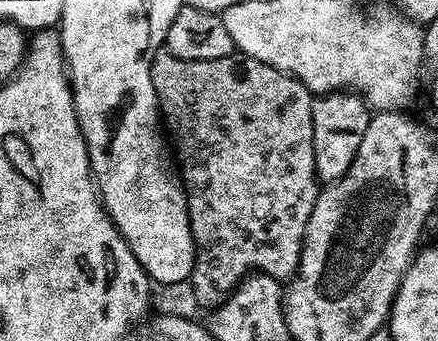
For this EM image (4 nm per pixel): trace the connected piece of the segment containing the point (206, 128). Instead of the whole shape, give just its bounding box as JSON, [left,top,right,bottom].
[151,50,319,310]

